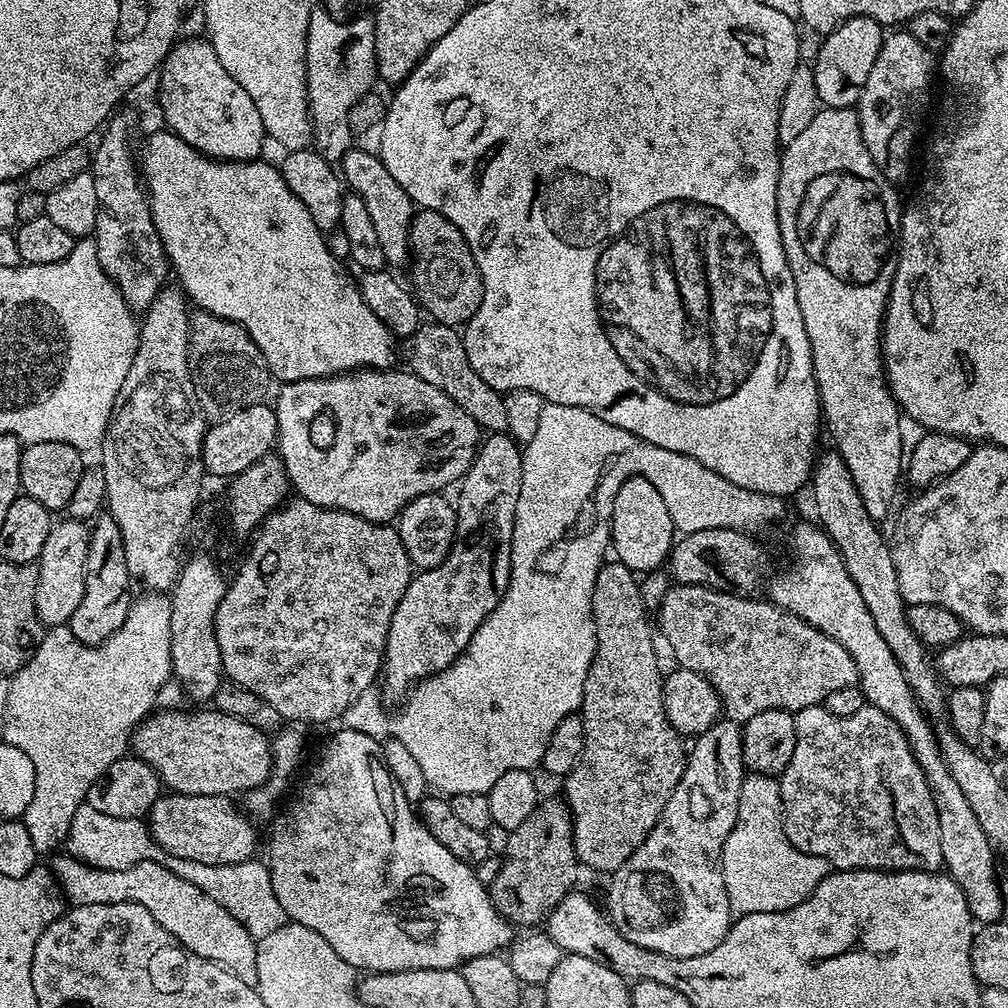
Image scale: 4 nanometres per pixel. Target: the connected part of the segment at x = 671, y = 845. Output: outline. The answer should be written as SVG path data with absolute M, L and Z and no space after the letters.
M721 718L717 720L714 726L710 726L710 730L706 730L691 741L686 752L686 763L682 778L678 782L678 786L674 786L674 792L670 794L662 814L656 819L654 830L650 830L650 834L646 834L646 842L642 842L642 846L638 846L638 850L634 850L634 854L630 854L630 858L626 858L624 865L611 873L609 880L612 881L608 884L606 915L610 923L618 930L618 934L622 934L622 938L626 938L626 942L634 942L634 946L642 946L647 952L657 952L663 956L694 958L698 954L710 954L710 950L714 950L714 946L718 946L718 942L722 942L722 938L726 938L734 917L730 910L730 898L726 894L724 871L720 868L719 862L720 856L724 852L726 838L730 834L730 830L734 830L734 822L738 818L740 791L744 785L746 775L744 759L742 758L740 730L741 725L737 724L735 720Z

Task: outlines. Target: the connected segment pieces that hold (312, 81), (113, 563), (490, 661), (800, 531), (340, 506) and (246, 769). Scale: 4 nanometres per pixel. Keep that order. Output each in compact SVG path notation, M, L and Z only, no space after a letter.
M323 6L313 7L310 14L310 22L308 23L308 37L306 38L306 78L308 79L308 109L312 115L312 144L315 151L321 152L329 162L339 162L343 160L344 155L354 147L354 133L350 128L350 110L356 102L368 93L373 91L372 80L377 79L376 72L376 56L375 56L375 26L368 16L357 15L355 18L337 18L328 12Z
M110 514L96 517L90 528L88 553L86 554L86 590L78 610L68 619L67 627L83 644L101 644L106 642L126 622L134 596L128 593L130 577L126 566L126 546L122 544L122 530Z
M545 403L542 410L542 422L538 422L538 430L535 432L534 438L530 438L530 442L523 445L522 451L524 453L522 490L518 494L518 506L514 514L514 534L510 546L510 578L506 590L495 610L480 623L478 630L474 630L474 636L470 638L464 653L446 670L433 676L427 676L426 679L415 685L407 693L402 704L404 709L397 714L396 721L392 724L393 730L396 731L393 732L395 739L400 740L402 746L406 746L406 750L410 750L413 758L418 758L418 766L422 766L422 774L428 785L437 793L447 794L449 797L458 794L478 794L479 792L487 794L494 786L494 782L498 782L498 778L502 778L502 774L506 774L506 770L535 769L535 764L537 767L543 761L546 742L550 742L550 734L554 734L554 726L558 726L558 722L562 722L562 718L579 713L582 694L586 686L586 674L590 670L590 662L596 653L596 627L592 621L594 582L598 578L600 565L606 560L604 551L607 553L610 548L612 507L614 498L618 494L618 486L622 486L622 482L626 482L632 476L641 476L656 485L658 494L662 494L662 502L666 502L666 506L670 510L672 525L680 534L694 530L714 530L715 528L733 528L739 532L751 533L755 531L754 528L764 528L767 524L772 524L784 516L785 501L781 497L758 494L734 486L734 482L722 478L722 474L714 474L714 470L702 466L702 462L698 462L686 454L662 450L662 446L648 444L642 438L638 438L618 426L610 426L610 422L602 422L602 418L598 418L594 414L590 414L590 410L578 406Z
M800 524L793 530L796 564L767 581L767 599L822 630L822 634L834 638L834 642L842 642L842 646L846 646L846 654L850 654L858 666L858 683L865 701L898 722L930 786L934 806L938 810L938 831L942 837L942 858L947 875L962 890L973 921L995 924L1004 912L1004 892L996 877L997 853L993 852L958 782L954 782L954 774L950 774L940 749L937 729L932 729L933 721L917 702L910 682L906 682L906 674L894 658L894 650L886 646L886 638L878 632L878 626L874 624L870 610L866 610L866 602L862 602L862 594L858 594L858 586L854 586L854 578L850 578L834 542L823 528L812 524Z
M362 368L355 372L341 372L338 376L306 378L279 385L280 393L277 394L276 401L274 401L276 421L278 422L276 448L280 461L284 463L291 491L299 499L310 502L316 508L342 510L350 514L358 514L367 520L373 520L376 524L383 524L399 517L400 511L414 498L427 492L443 493L448 490L444 488L450 487L452 483L453 487L457 482L464 479L468 467L472 465L472 460L476 457L476 450L480 446L482 429L476 425L474 418L470 418L470 414L466 414L466 410L462 410L462 406L450 402L450 398L446 398L446 394L442 394L442 390L430 386L430 382L422 382L422 378L418 378L413 372L396 371L383 368Z
M204 706L201 712L160 712L156 710L145 719L143 724L136 727L130 741L131 751L138 757L139 760L145 760L149 766L156 772L156 777L160 779L161 785L165 789L171 790L173 793L182 796L226 796L229 798L235 797L237 794L249 792L252 788L262 786L268 780L268 773L272 770L272 745L269 737L265 735L261 729L250 726L250 722L246 722L242 718L234 718L225 712L216 711L215 707Z

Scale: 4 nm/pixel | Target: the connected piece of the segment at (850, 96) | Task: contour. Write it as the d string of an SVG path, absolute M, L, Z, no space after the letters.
M855 16L841 20L836 29L821 39L824 41L816 52L816 64L811 65L811 70L823 107L850 108L859 105L866 78L870 78L870 69L878 58L878 50L882 50L885 35L885 25L879 24L874 18Z

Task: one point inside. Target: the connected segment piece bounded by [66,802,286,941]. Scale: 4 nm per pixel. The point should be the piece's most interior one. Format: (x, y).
(100, 841)

